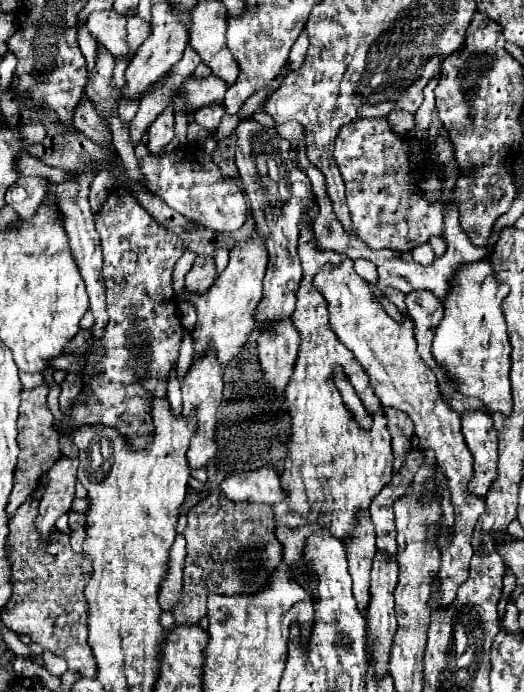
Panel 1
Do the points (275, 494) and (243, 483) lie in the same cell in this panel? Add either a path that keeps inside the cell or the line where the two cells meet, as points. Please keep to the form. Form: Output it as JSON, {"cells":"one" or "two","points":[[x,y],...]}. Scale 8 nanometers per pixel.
{"cells":"one","points":[[270,498]]}

